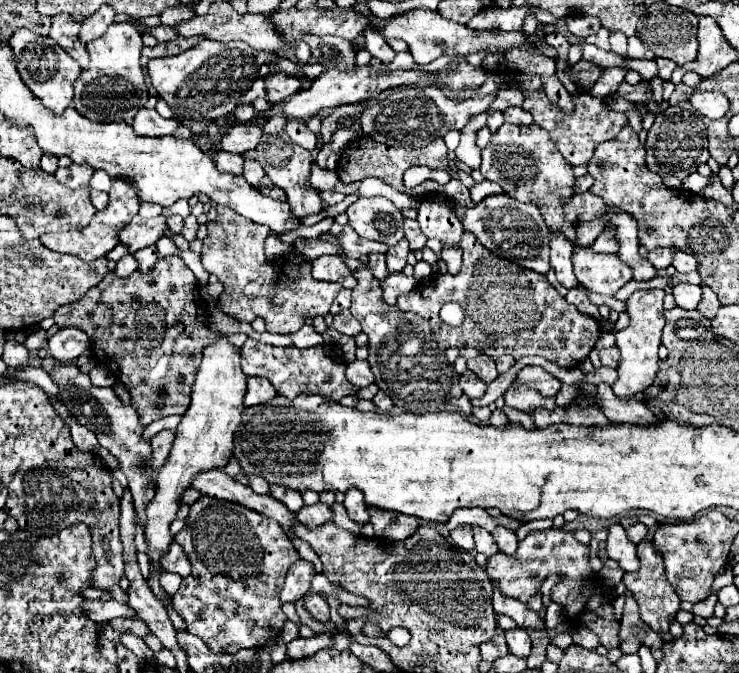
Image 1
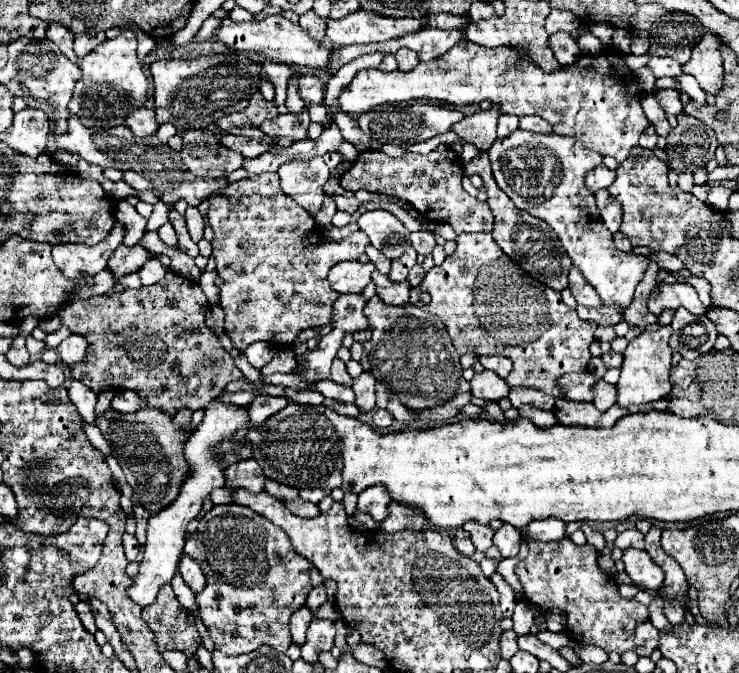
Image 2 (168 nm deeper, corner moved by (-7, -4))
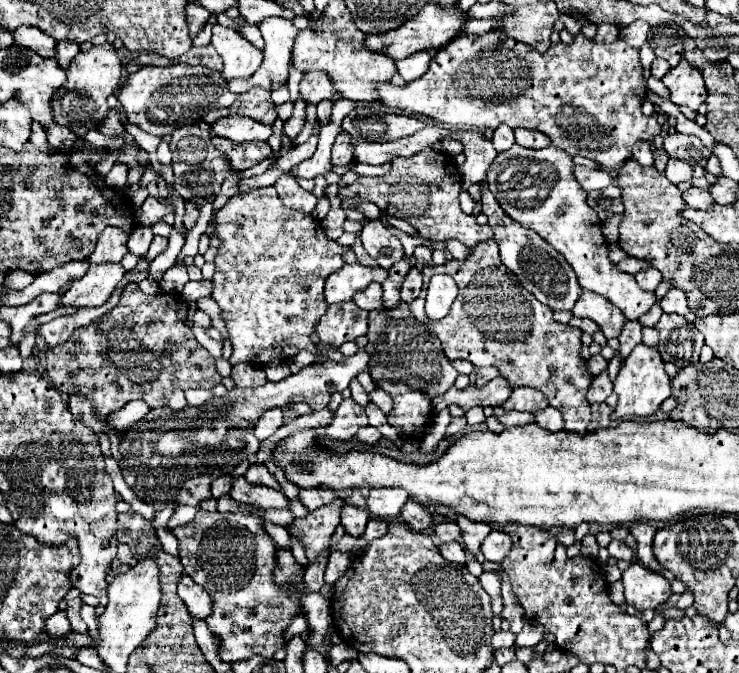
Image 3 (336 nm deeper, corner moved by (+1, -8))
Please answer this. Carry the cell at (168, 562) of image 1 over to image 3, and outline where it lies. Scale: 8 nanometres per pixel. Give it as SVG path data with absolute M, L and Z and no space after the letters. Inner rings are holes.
M184 574L178 582L178 596L186 604L188 612L200 620L204 620L212 612L212 598L202 586L196 586L188 574Z

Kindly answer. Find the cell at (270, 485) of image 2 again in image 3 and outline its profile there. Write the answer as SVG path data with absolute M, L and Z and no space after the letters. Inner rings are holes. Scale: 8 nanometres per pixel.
M252 464L248 468L248 472L244 474L244 478L248 478L252 484L264 484L264 486L268 486L272 490L280 490L280 484L276 482L276 478L262 464Z

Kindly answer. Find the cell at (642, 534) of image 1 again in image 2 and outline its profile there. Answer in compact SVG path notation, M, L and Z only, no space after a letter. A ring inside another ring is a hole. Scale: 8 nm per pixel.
M636 528L626 530L626 532L618 534L616 546L618 546L620 550L626 550L626 548L638 548L638 550L644 550L644 534L638 532Z

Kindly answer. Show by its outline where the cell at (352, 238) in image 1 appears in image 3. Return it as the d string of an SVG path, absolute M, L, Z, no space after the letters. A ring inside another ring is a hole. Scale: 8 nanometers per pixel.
M274 186L236 192L220 212L212 212L212 218L216 220L216 238L220 238L214 260L216 272L212 278L212 298L222 310L222 320L226 322L228 338L232 342L230 364L250 362L266 366L274 360L290 358L298 350L314 352L316 346L310 340L310 334L328 308L328 302L324 300L324 280L344 266L344 252L352 248L328 240L320 222L311 214L286 208Z

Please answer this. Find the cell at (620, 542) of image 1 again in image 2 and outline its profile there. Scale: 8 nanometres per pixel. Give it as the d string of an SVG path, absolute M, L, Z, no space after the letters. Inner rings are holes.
M628 548L624 550L622 562L626 564L626 572L632 578L634 586L660 594L664 588L664 572L658 568L644 550Z

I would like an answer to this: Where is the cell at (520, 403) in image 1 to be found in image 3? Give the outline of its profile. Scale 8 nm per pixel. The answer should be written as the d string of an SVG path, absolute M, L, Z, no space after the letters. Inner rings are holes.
M514 388L512 396L502 404L506 410L524 410L524 412L538 412L540 408L546 408L548 402L544 394L540 394L536 388Z

